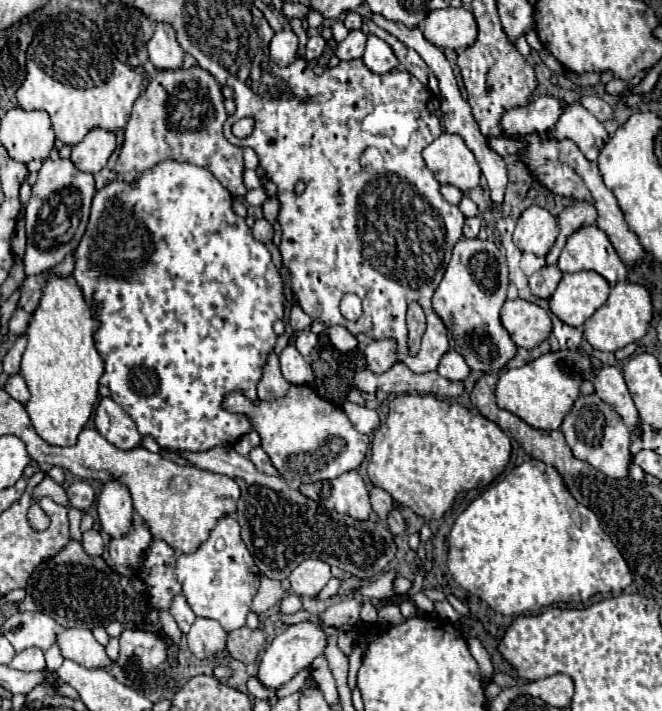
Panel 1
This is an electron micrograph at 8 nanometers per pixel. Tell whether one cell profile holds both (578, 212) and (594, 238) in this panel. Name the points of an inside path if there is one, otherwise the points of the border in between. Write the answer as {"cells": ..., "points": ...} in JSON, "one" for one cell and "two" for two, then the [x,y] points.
{"cells":"two","points":[[557,265],[559,256],[562,254],[563,248],[566,246],[567,240],[578,229],[595,224]]}

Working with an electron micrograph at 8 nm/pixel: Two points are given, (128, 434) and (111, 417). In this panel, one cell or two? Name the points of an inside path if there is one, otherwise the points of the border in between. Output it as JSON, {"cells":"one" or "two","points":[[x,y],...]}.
{"cells":"one","points":[[119,427]]}

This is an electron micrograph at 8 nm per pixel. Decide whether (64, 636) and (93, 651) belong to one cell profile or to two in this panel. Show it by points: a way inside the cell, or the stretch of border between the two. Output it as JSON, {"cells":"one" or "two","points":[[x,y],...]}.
{"cells":"one","points":[[78,644]]}

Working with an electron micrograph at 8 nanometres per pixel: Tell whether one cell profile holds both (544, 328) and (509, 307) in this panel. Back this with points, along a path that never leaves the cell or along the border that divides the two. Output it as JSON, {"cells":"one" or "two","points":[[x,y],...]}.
{"cells":"one","points":[[533,326],[518,321]]}

